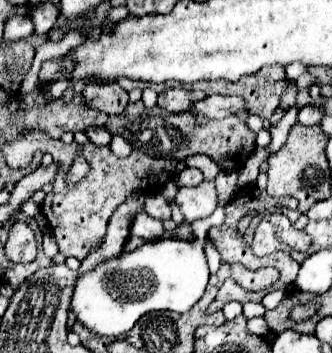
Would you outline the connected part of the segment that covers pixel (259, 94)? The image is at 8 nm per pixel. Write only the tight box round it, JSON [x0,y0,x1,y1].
[180,67,290,119]

